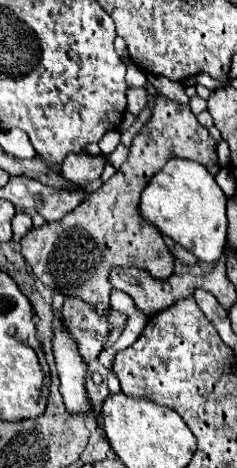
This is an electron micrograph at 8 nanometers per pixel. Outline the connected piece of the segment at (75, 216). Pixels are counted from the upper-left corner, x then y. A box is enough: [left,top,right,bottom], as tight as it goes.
[22,94,220,316]

